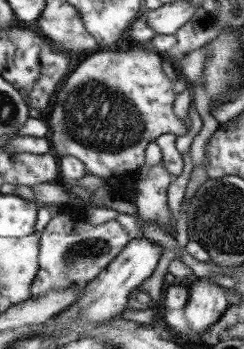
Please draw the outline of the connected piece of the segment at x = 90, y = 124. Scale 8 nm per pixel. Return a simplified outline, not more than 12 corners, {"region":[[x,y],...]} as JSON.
{"region":[[96,49],[47,119],[86,174],[138,171],[184,135],[161,55]]}

